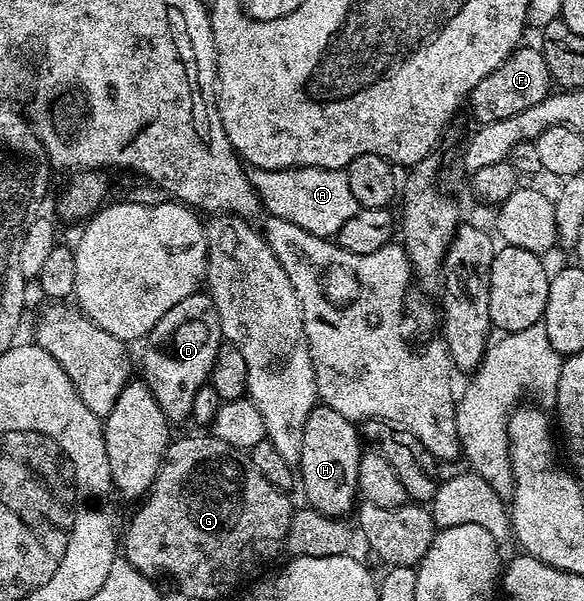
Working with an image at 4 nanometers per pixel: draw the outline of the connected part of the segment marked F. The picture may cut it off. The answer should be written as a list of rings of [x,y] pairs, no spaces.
[[[518,46],[516,51],[512,51],[507,61],[503,61],[503,65],[495,69],[495,73],[483,77],[483,81],[479,81],[479,85],[475,85],[475,89],[468,95],[469,111],[477,118],[478,124],[494,123],[515,117],[523,113],[523,109],[539,105],[539,101],[543,101],[551,93],[549,70],[540,50],[536,46],[525,46]]]

